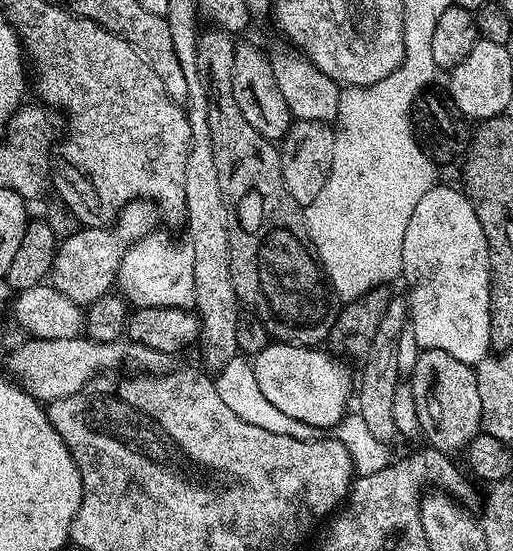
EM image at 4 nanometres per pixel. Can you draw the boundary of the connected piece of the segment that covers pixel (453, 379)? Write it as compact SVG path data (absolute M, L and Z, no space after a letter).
M429 349L428 351L420 350L419 356L413 371L409 376L409 386L413 393L413 405L417 405L417 421L422 438L427 438L432 448L444 453L452 453L451 451L462 452L469 445L469 441L473 441L473 437L480 434L481 424L483 422L483 410L481 409L481 393L477 393L477 377L475 376L475 367L472 364L463 361L457 361L457 357L449 357L449 353L441 353L441 349Z

